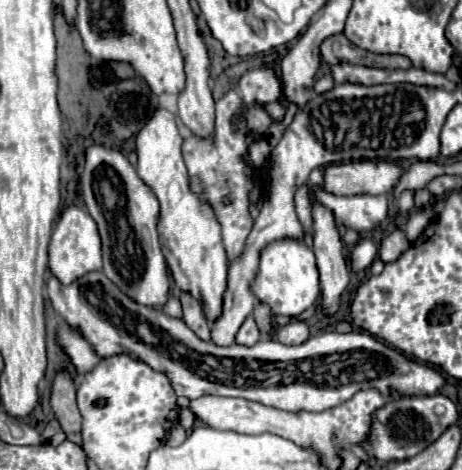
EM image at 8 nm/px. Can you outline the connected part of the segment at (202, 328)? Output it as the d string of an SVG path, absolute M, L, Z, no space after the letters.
M181 294L181 306L183 306L183 322L205 342L211 340L211 326L203 318L199 302L191 298L191 294Z

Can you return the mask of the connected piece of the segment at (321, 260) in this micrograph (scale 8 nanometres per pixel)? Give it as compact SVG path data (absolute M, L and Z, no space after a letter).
M313 206L315 218L315 236L313 236L313 252L317 258L317 270L321 276L321 312L325 316L333 316L339 310L341 294L349 284L349 270L343 254L343 242L335 220L329 210L323 206Z

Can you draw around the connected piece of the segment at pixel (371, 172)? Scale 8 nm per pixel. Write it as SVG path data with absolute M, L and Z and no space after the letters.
M385 160L351 162L325 168L323 188L339 196L387 194L399 182L403 168Z

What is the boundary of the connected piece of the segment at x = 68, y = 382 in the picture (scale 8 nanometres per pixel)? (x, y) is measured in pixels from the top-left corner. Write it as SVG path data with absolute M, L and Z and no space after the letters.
M59 370L51 388L51 408L61 422L63 432L75 444L81 444L81 414L75 400L75 382L67 370Z

